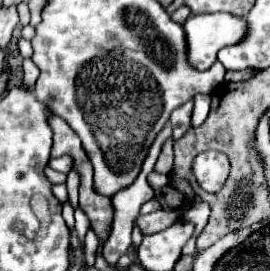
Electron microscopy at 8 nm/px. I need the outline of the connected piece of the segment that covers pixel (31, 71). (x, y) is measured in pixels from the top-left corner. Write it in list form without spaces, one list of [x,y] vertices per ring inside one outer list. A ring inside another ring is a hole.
[[[25,59],[25,63],[23,63],[23,71],[25,71],[25,79],[23,79],[23,87],[27,87],[27,89],[33,89],[33,85],[35,85],[35,81],[37,81],[37,75],[39,75],[39,71],[37,71],[37,67],[29,61],[29,59]]]

